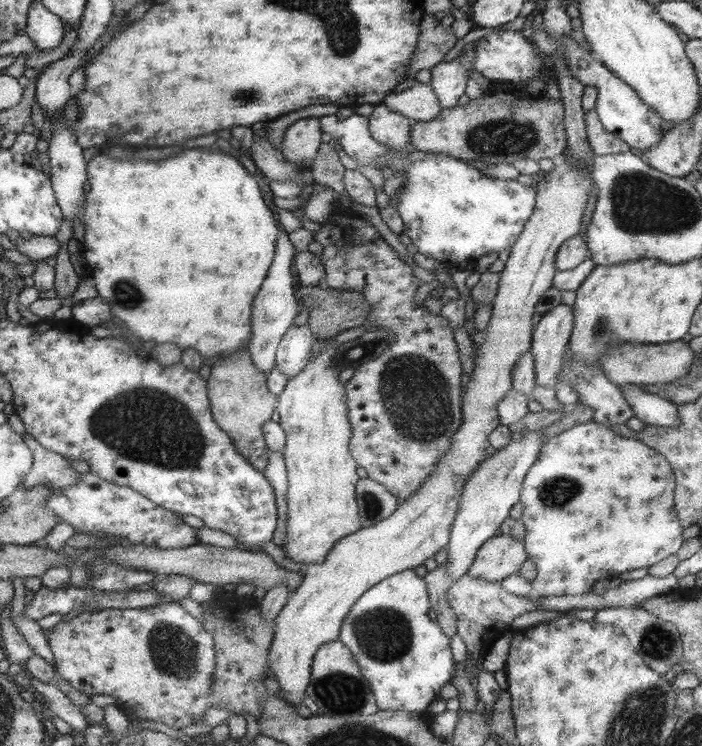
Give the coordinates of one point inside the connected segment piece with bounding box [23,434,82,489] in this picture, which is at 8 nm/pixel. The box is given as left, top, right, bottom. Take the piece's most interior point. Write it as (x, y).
(50, 468)

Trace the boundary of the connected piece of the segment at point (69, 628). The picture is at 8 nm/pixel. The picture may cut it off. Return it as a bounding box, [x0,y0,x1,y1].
[47,602,216,729]

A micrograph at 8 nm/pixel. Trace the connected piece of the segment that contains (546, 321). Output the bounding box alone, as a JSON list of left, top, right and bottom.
[529,303,573,391]

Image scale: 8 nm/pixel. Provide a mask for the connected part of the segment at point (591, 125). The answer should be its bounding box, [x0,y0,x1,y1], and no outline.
[583,109,631,156]

